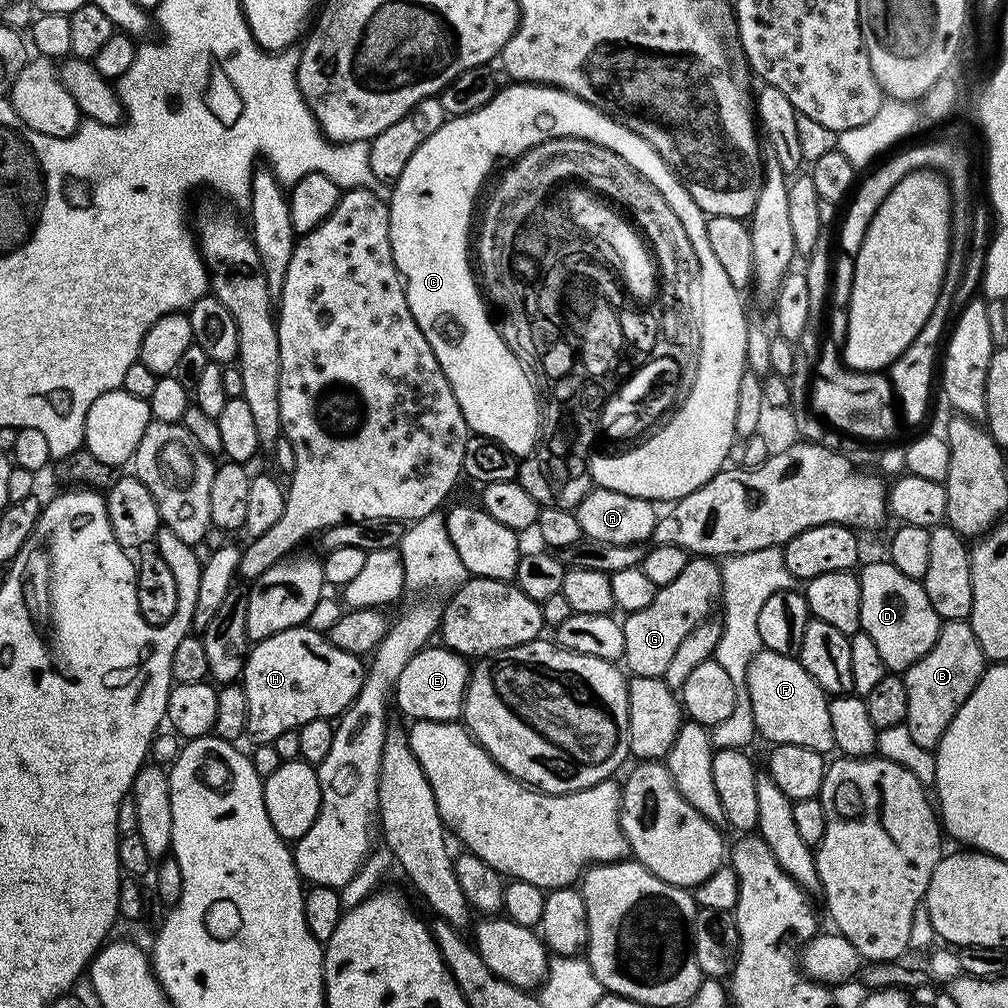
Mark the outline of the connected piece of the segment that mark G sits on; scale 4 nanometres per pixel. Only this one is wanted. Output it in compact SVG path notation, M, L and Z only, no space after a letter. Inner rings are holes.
M707 556L689 559L686 570L682 570L682 574L674 578L674 582L656 589L654 602L650 602L646 610L629 612L623 617L626 638L623 663L632 676L663 677L682 638L686 638L686 634L709 619L711 612L708 611L721 595L720 569L721 565Z

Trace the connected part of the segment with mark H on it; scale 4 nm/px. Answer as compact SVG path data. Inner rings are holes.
M307 626L282 630L255 641L244 662L242 677L249 703L247 735L252 735L257 745L272 744L287 732L295 733L306 722L339 717L356 700L365 675L361 657L338 650L325 633Z

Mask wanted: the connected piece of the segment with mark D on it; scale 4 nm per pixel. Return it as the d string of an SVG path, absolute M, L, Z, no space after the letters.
M884 558L866 564L858 572L862 590L860 631L870 634L889 673L904 674L935 645L942 625L941 618L934 606L930 606L930 598L926 598L921 581L906 578L902 570Z

